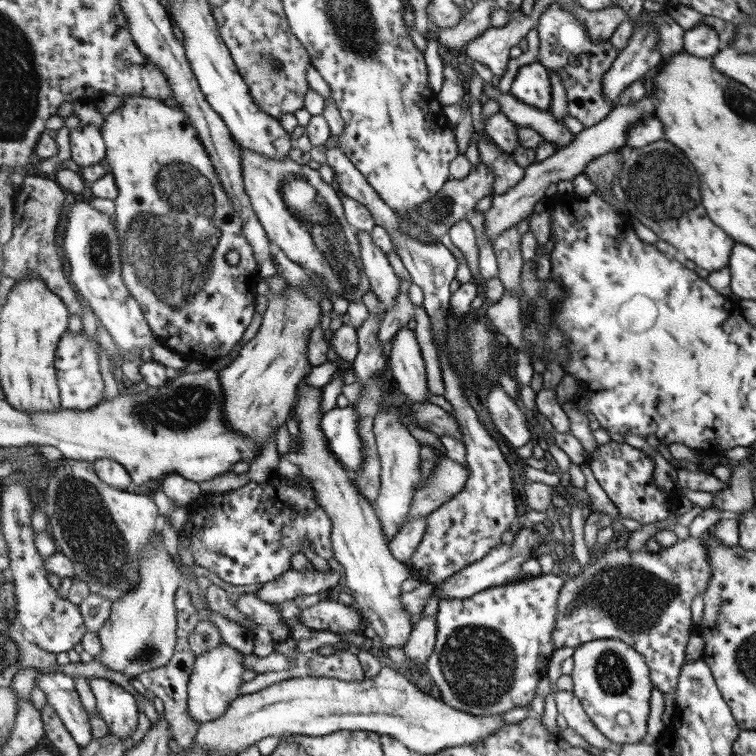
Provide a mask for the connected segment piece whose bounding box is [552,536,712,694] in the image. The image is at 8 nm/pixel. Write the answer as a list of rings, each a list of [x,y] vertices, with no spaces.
[[[691,536],[684,541],[677,540],[674,545],[657,553],[649,552],[645,548],[641,548],[638,551],[629,551],[624,546],[610,548],[608,553],[605,552],[594,563],[587,566],[582,573],[576,574],[572,572],[567,577],[565,586],[562,588],[558,598],[558,613],[556,614],[556,625],[552,634],[555,651],[567,648],[567,646],[571,646],[576,650],[578,646],[586,642],[601,640],[603,638],[622,640],[623,642],[630,643],[631,646],[635,647],[635,650],[646,658],[646,662],[650,666],[651,681],[655,684],[655,688],[661,689],[663,693],[674,694],[678,690],[683,661],[685,661],[685,655],[687,655],[687,645],[690,644],[690,638],[695,632],[695,629],[691,628],[691,626],[694,626],[693,618],[691,618],[691,604],[693,604],[693,598],[697,594],[703,596],[704,592],[708,589],[711,577],[712,568],[708,559],[708,546],[706,546],[706,542],[704,542],[702,536]]]

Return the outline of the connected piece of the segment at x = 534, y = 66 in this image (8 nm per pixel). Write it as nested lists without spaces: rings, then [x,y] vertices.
[[[533,62],[519,68],[510,95],[543,110],[549,110],[554,100],[554,90],[548,68],[541,62]]]

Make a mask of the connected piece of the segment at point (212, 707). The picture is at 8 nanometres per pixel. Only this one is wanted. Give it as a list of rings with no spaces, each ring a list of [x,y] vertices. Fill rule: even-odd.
[[[220,643],[213,650],[198,656],[193,675],[188,685],[188,708],[191,717],[203,725],[208,721],[222,718],[230,705],[240,696],[239,688],[243,684],[243,659],[245,655],[239,653],[227,643]]]

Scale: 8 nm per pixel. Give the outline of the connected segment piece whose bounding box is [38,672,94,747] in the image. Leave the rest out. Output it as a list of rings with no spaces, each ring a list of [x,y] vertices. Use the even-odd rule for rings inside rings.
[[[61,672],[43,673],[38,688],[47,694],[48,704],[53,705],[79,746],[90,746],[94,740],[91,716],[83,707],[72,676]]]

